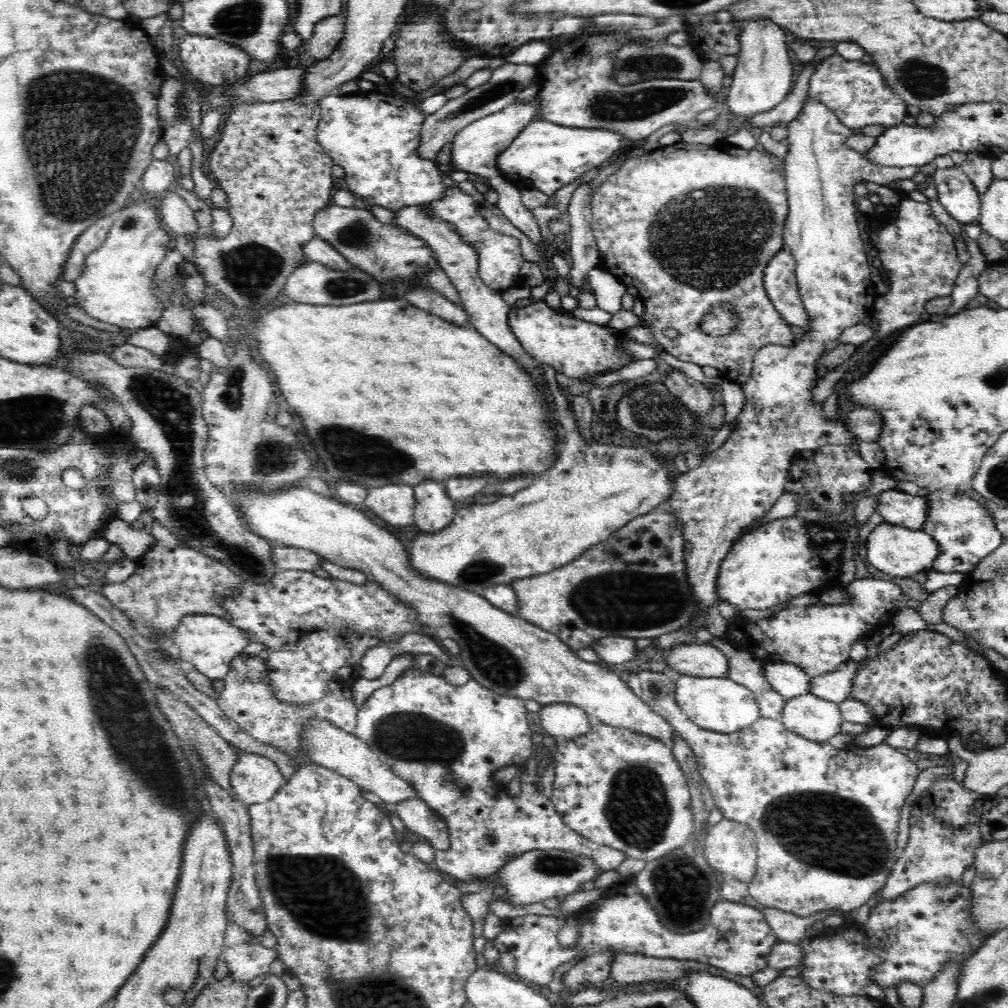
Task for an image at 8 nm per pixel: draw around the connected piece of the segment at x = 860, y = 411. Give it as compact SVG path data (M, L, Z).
M857 407L845 416L845 427L860 441L877 441L884 421L873 408Z

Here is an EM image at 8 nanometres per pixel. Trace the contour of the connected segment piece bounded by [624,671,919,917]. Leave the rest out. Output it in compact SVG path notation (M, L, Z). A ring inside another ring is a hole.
M638 671L624 676L627 685L637 694L656 714L664 717L674 731L677 732L689 745L696 757L696 762L704 784L708 785L710 794L714 799L715 807L721 811L724 819L736 821L749 826L757 838L757 872L754 880L748 885L750 896L764 904L768 908L775 908L787 913L795 914L799 917L807 917L815 912L822 910L832 910L832 908L840 909L840 912L850 912L854 910L852 906L858 907L866 903L872 894L877 890L883 889L887 883L893 866L897 862L899 853L896 846L896 838L898 838L898 824L900 824L900 812L902 806L906 804L906 798L912 794L914 790L914 782L918 778L918 766L910 761L900 749L896 749L886 743L880 743L876 746L858 747L852 742L844 745L841 749L835 748L830 743L822 741L811 741L795 732L784 727L781 717L766 718L760 717L754 721L752 725L745 729L737 730L736 733L716 733L714 731L703 729L694 724L680 709L680 705L676 702L676 693L674 683L666 674L652 671Z

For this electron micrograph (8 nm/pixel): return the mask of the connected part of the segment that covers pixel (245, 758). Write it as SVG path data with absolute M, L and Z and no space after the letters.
M256 753L240 754L230 775L232 793L247 806L270 800L285 785L273 760Z

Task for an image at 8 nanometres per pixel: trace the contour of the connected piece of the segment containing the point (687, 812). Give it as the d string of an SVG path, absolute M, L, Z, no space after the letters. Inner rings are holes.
M590 716L588 719L590 719L590 732L586 732L586 734L582 734L582 736L578 736L574 739L557 739L557 749L553 754L553 763L556 772L551 801L558 811L558 814L561 814L566 826L569 826L574 832L581 834L584 838L588 838L600 845L619 850L623 852L626 857L645 860L646 863L656 860L661 856L668 855L678 847L693 843L694 825L691 809L691 792L689 791L684 771L682 771L682 768L679 766L679 762L676 760L671 746L645 734L634 732L632 729L623 729L604 724L598 717Z

